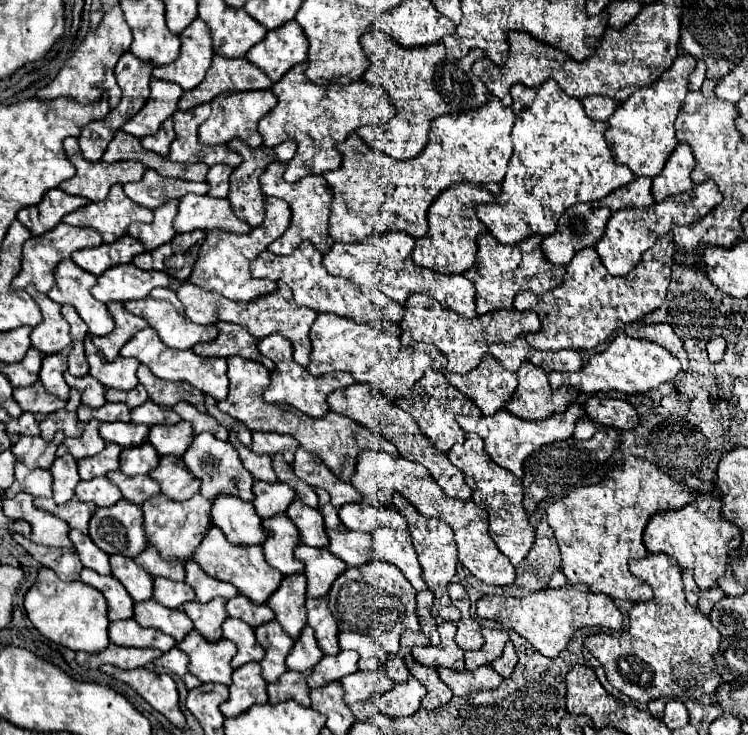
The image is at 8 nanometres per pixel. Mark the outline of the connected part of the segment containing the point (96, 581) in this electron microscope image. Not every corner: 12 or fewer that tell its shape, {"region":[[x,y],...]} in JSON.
{"region":[[82,570],[80,580],[104,594],[112,622],[134,616],[134,600],[114,576]]}

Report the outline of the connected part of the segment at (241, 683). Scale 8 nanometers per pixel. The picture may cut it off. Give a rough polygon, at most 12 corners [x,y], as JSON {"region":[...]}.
{"region":[[260,664],[234,670],[230,700],[222,714],[234,718],[254,704],[266,704]]}

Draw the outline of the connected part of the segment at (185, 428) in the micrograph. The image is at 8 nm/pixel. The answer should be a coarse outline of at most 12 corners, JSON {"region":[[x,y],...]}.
{"region":[[190,422],[150,428],[160,456],[182,458],[194,440]]}

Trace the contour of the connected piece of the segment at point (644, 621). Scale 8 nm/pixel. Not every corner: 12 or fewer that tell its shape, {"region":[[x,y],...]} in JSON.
{"region":[[630,560],[654,598],[584,646],[636,702],[714,694],[720,632],[678,562]]}

